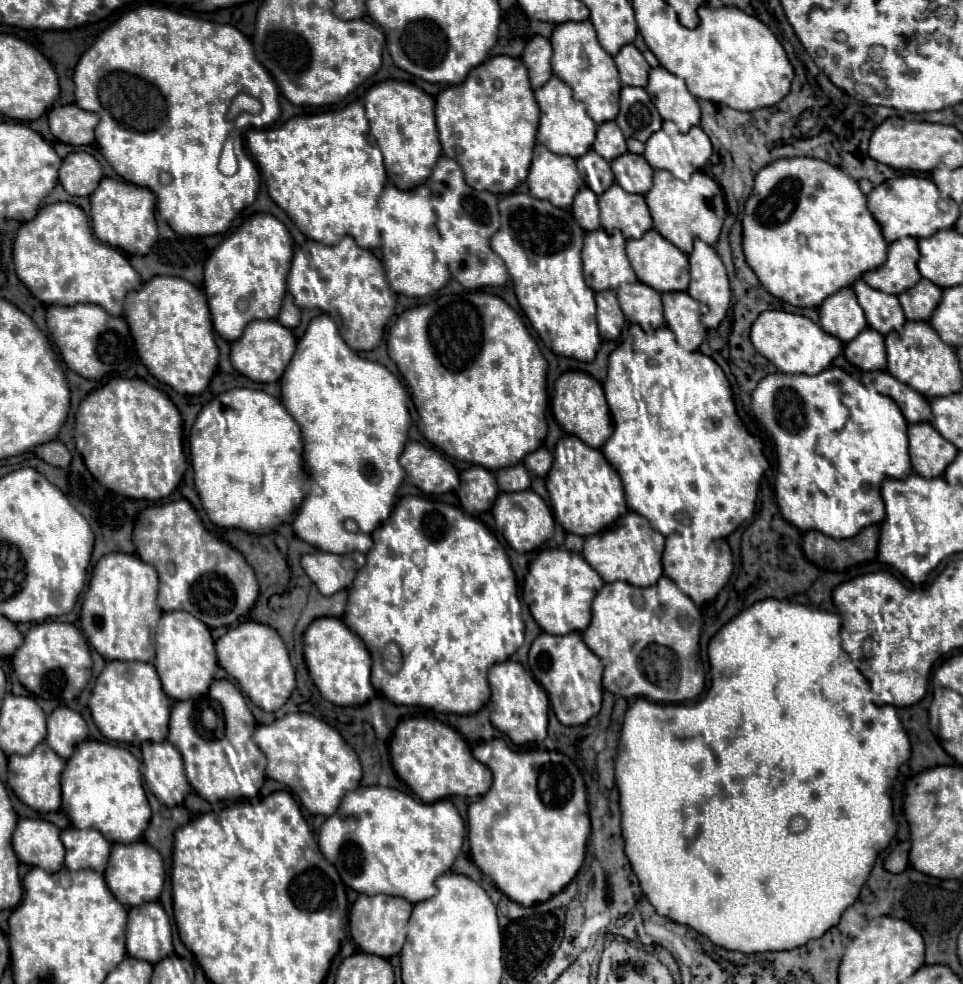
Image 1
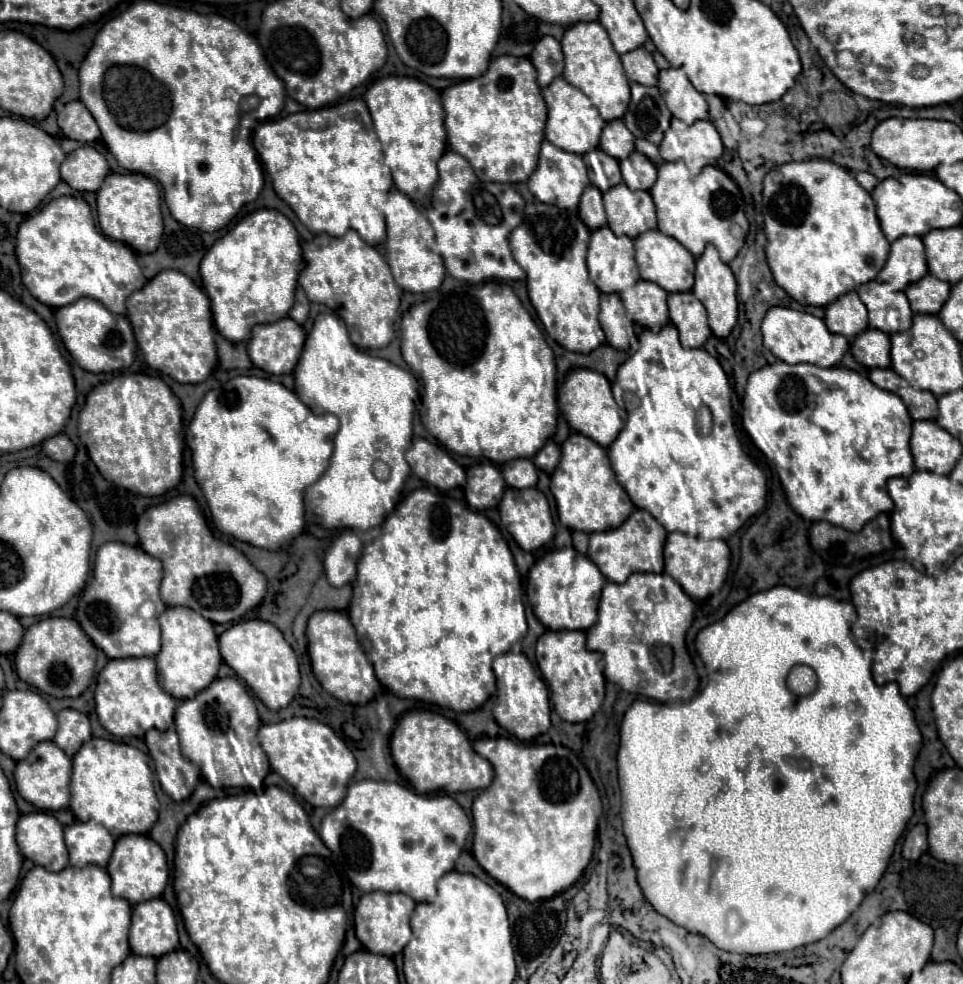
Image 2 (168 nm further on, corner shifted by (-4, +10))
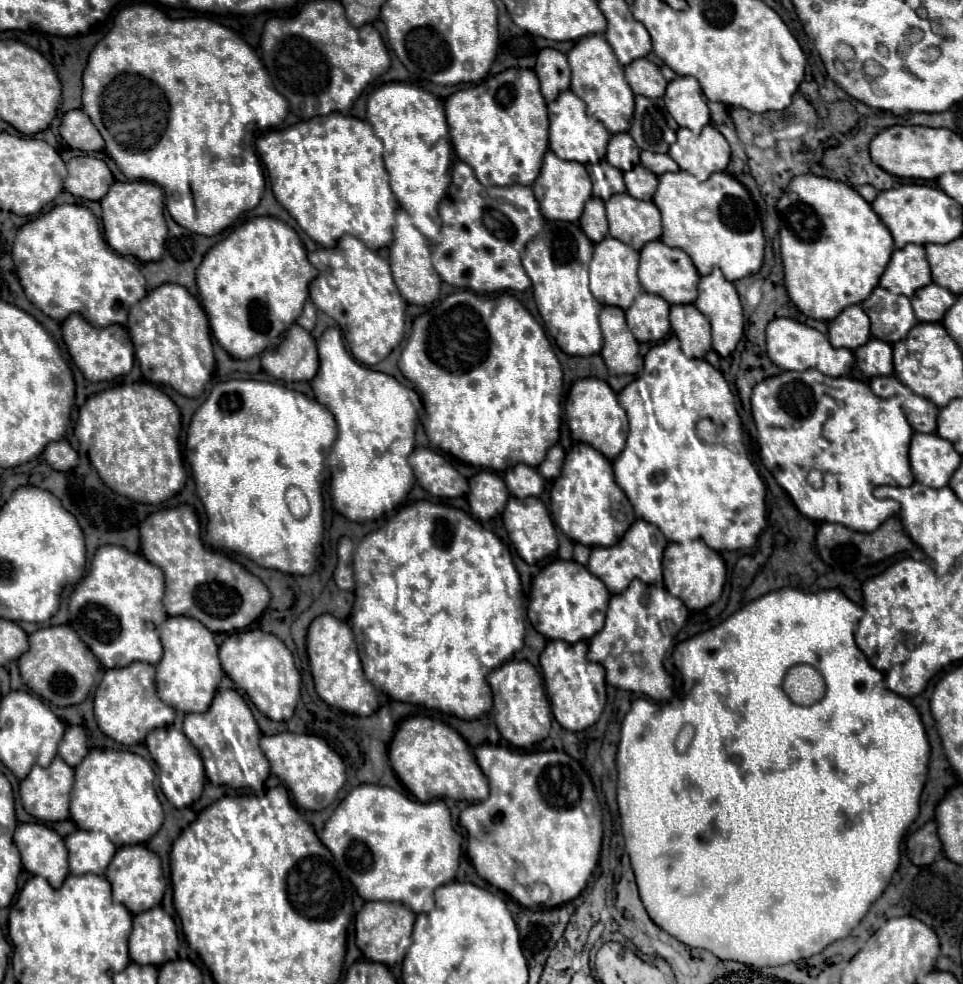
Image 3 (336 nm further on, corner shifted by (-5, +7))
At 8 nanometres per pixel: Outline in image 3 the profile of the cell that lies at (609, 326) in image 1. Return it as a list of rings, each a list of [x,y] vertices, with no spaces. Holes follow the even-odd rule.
[[[603,306],[599,314],[603,332],[601,358],[609,374],[637,374],[639,372],[639,344],[625,322],[625,312],[615,306]]]

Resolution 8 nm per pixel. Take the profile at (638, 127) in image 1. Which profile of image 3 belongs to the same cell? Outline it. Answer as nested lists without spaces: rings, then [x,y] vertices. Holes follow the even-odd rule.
[[[635,96],[635,116],[629,134],[641,150],[665,154],[675,142],[677,128],[679,124],[667,112],[663,98]]]

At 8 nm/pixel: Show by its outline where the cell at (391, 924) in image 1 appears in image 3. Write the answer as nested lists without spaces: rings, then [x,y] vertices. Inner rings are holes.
[[[367,902],[363,910],[355,918],[357,928],[357,948],[369,962],[395,966],[403,960],[409,944],[411,944],[411,930],[413,930],[415,914],[397,902]]]

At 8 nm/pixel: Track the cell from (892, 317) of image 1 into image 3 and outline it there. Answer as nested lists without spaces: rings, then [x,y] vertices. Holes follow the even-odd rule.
[[[881,286],[871,292],[861,308],[869,312],[871,336],[885,340],[887,344],[905,340],[909,330],[919,322],[907,296],[897,296]]]

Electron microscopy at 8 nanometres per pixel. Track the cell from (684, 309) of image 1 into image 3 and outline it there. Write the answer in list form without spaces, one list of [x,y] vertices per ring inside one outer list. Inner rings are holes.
[[[693,304],[671,306],[671,330],[689,358],[703,358],[711,350],[711,326]]]

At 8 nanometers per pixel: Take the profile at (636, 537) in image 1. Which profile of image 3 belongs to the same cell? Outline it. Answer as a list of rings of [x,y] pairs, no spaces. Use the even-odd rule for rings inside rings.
[[[635,520],[633,526],[629,528],[629,532],[621,538],[621,542],[617,542],[615,546],[609,546],[609,548],[593,548],[587,568],[609,588],[611,594],[623,592],[633,578],[639,578],[645,584],[661,586],[661,582],[663,582],[661,558],[663,558],[665,546],[667,546],[667,540],[657,526],[653,526],[645,520]]]

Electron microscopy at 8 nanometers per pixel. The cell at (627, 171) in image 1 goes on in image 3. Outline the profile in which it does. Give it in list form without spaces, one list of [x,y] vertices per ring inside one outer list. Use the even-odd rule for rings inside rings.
[[[641,164],[633,166],[629,172],[623,174],[627,192],[637,200],[653,200],[653,194],[657,190],[657,176],[643,168]]]

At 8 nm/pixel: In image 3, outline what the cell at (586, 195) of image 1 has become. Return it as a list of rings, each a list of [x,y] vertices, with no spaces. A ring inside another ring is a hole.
[[[589,198],[581,216],[581,228],[585,236],[595,244],[607,236],[607,216],[601,198]]]

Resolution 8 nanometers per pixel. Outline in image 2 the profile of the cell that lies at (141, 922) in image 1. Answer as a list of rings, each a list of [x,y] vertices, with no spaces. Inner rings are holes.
[[[156,897],[144,901],[132,911],[130,925],[130,949],[132,953],[162,957],[172,949],[178,949],[178,931],[172,907]]]

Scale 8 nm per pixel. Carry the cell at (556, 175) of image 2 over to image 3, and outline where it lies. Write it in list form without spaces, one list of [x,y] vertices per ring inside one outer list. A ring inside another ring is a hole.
[[[547,150],[541,174],[533,184],[533,192],[541,204],[541,212],[547,220],[575,222],[575,220],[579,220],[579,216],[583,212],[585,200],[589,200],[589,196],[591,196],[591,180],[589,180],[589,174],[583,164],[561,160],[551,150]]]

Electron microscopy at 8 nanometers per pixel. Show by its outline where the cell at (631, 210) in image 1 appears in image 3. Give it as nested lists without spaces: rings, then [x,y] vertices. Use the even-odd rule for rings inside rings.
[[[615,194],[605,202],[609,234],[633,250],[661,238],[661,214],[653,202],[637,200],[629,194]]]

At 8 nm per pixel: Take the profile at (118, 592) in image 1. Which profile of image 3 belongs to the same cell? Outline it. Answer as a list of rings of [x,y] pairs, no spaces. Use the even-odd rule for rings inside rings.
[[[101,546],[93,556],[91,570],[69,596],[69,626],[93,648],[103,668],[123,668],[137,660],[155,666],[163,652],[159,624],[167,618],[161,602],[163,592],[161,568],[121,546]]]

